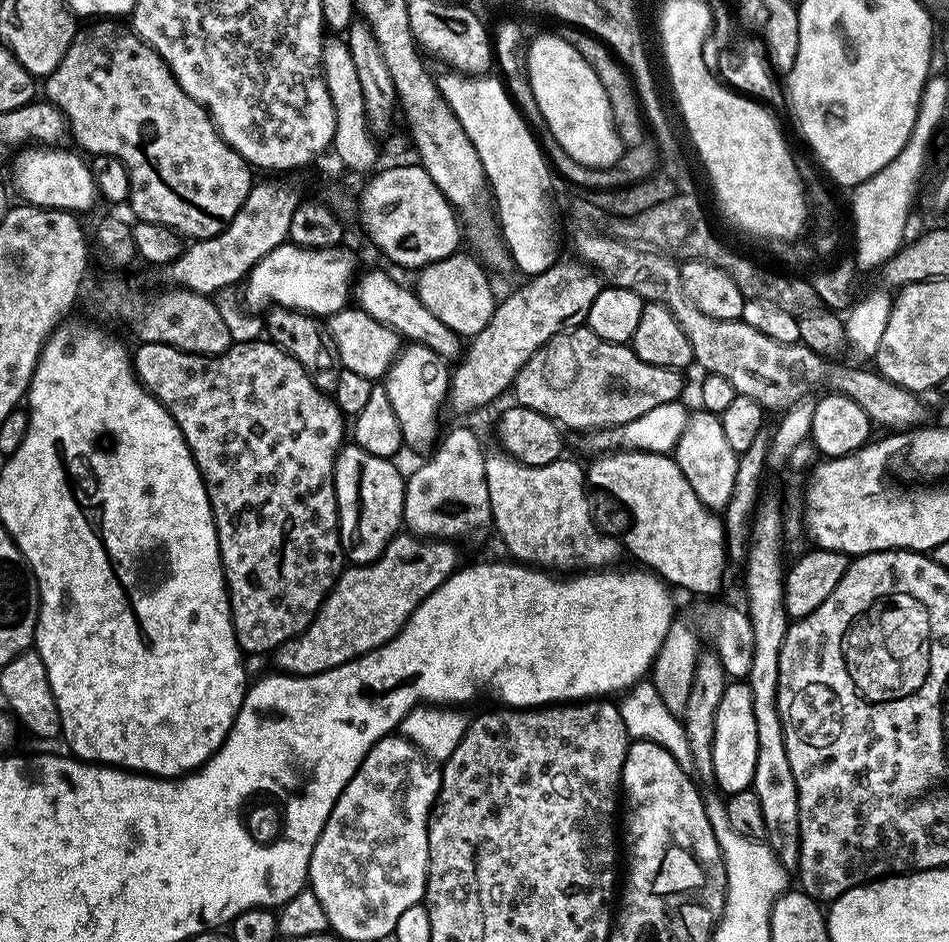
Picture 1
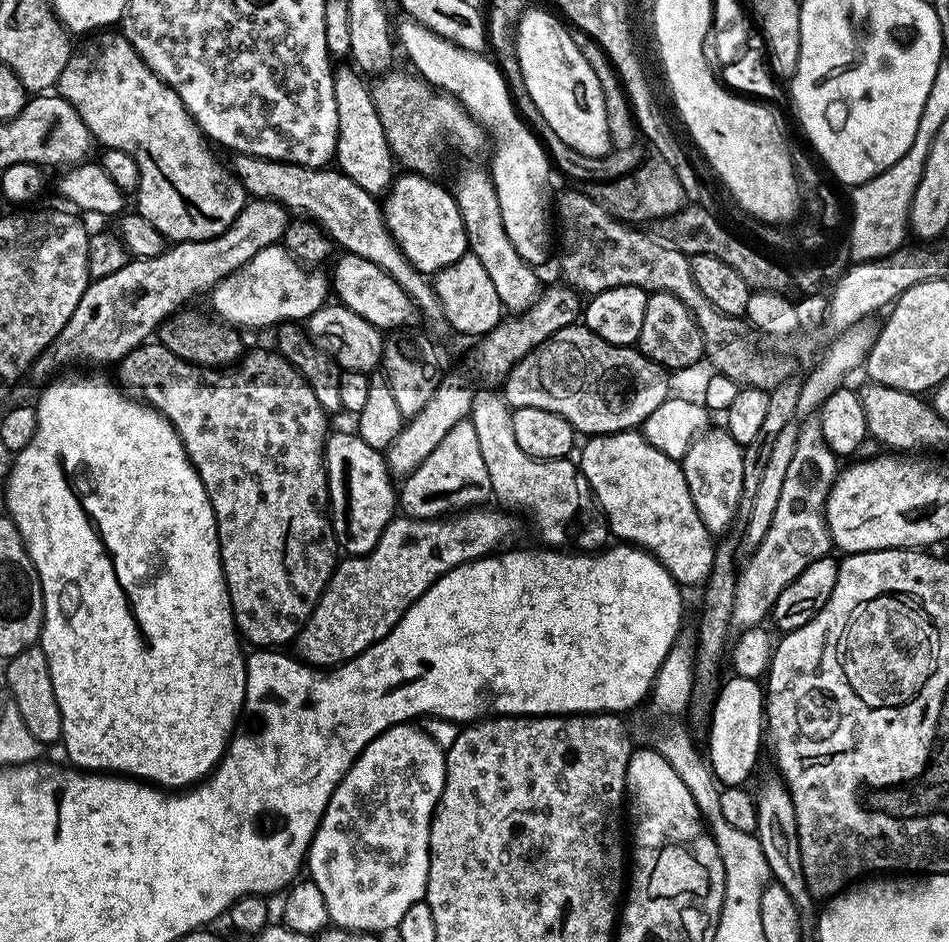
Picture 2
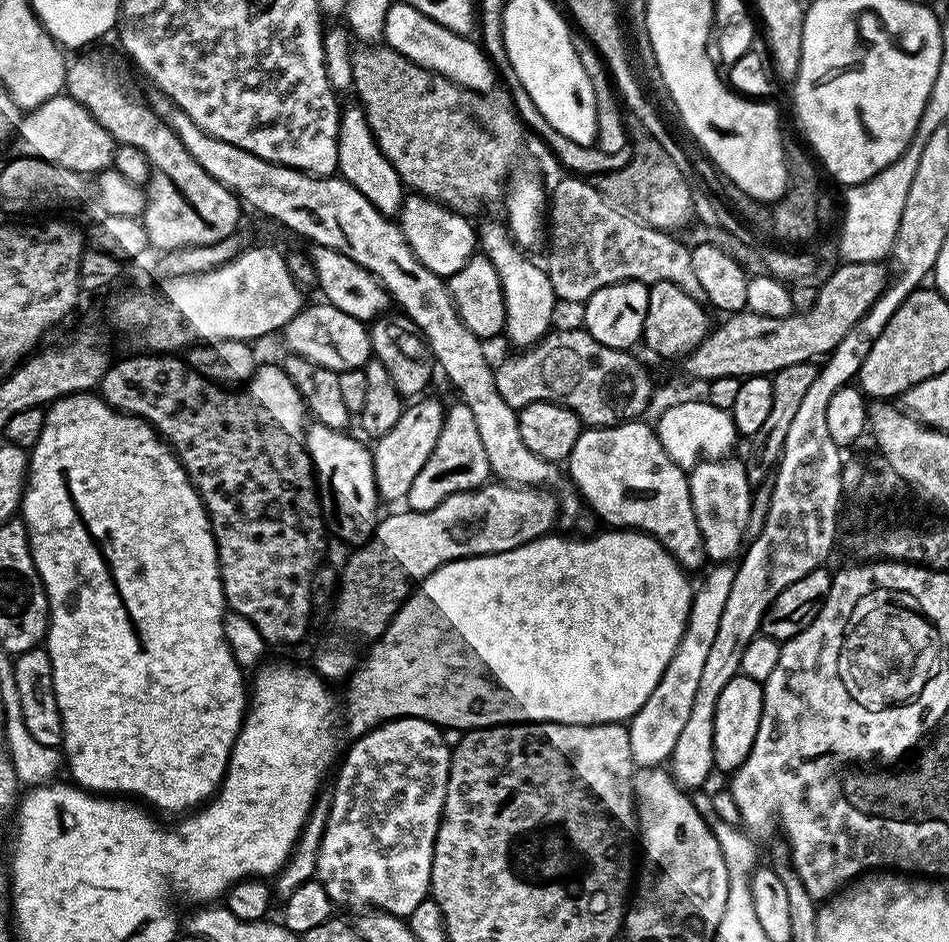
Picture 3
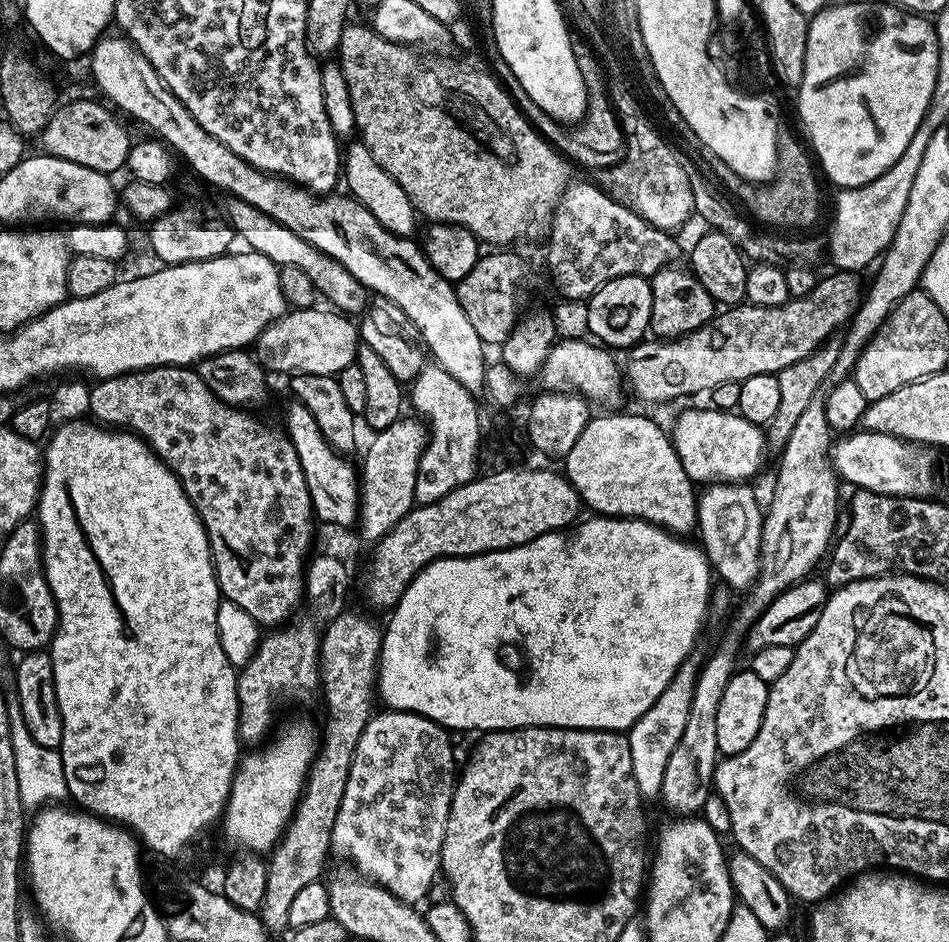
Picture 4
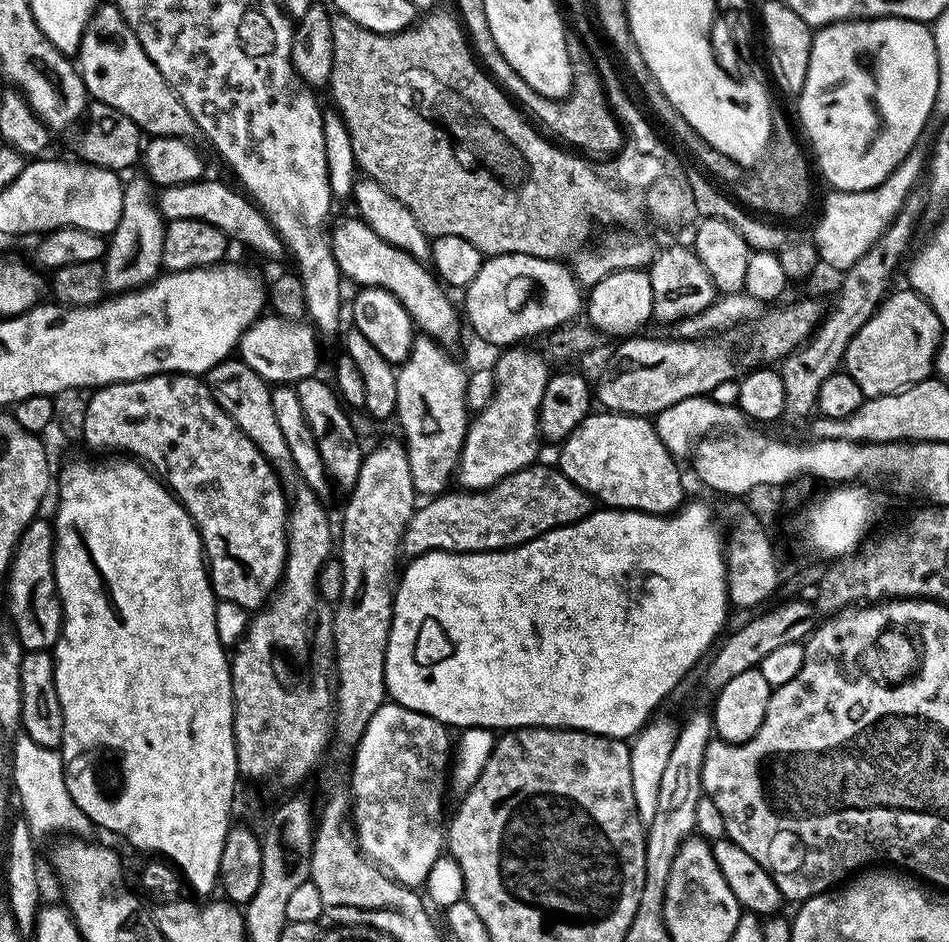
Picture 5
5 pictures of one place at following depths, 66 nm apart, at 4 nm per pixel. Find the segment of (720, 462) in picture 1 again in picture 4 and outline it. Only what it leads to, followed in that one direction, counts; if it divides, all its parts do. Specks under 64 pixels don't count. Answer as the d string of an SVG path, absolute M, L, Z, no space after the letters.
M744 482L735 484L711 483L699 493L696 502L696 527L699 547L704 549L715 575L729 589L747 590L756 582L760 572L760 543L764 529L762 504Z

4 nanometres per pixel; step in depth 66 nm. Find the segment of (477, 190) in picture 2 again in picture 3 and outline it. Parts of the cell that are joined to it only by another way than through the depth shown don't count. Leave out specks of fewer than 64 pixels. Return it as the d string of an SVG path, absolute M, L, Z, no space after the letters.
M503 223L484 224L478 228L478 248L488 261L494 266L494 270L500 279L502 294L504 295L504 330L503 335L513 344L513 349L527 350L539 342L541 338L548 335L553 327L552 315L556 312L558 301L554 294L554 286L550 286L550 278L543 267L540 268L531 260L531 255L525 254L512 239L512 233L508 231Z

